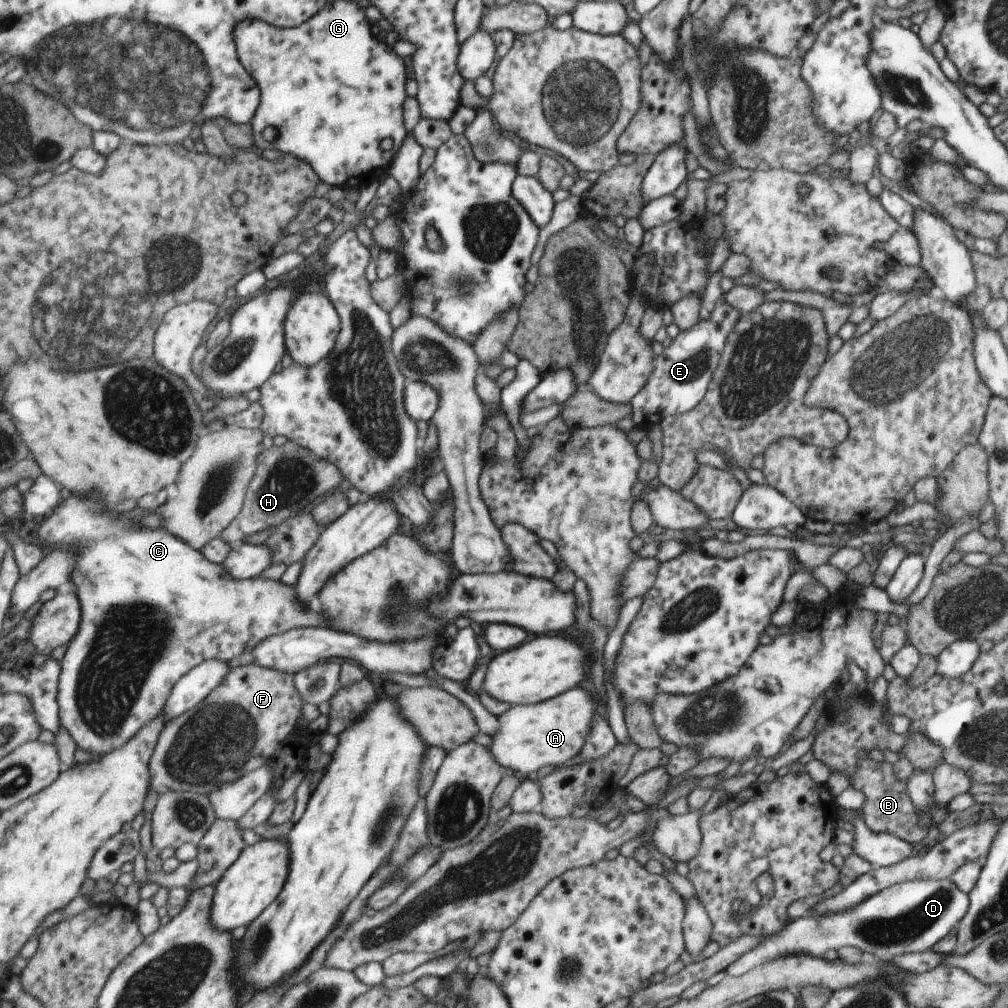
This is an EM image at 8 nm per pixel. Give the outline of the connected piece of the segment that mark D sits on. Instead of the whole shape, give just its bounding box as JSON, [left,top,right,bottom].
[725,879,969,978]

